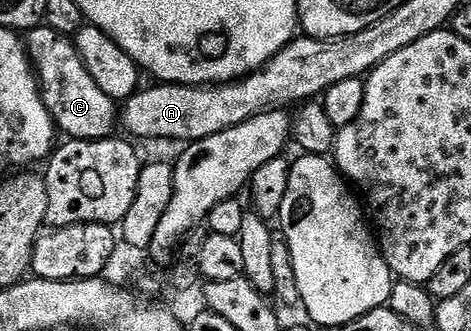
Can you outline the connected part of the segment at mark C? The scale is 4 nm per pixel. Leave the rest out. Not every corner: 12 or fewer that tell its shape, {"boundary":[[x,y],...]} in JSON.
{"boundary":[[40,26],[25,43],[56,129],[112,139],[120,105],[74,39]]}

